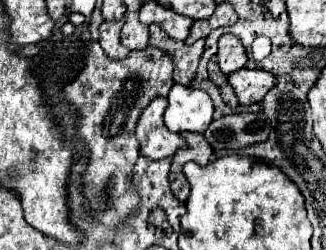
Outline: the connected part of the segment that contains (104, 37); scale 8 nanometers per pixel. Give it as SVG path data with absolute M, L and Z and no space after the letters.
M104 21L100 25L100 45L110 59L122 59L130 51L120 43L120 29L124 21Z

